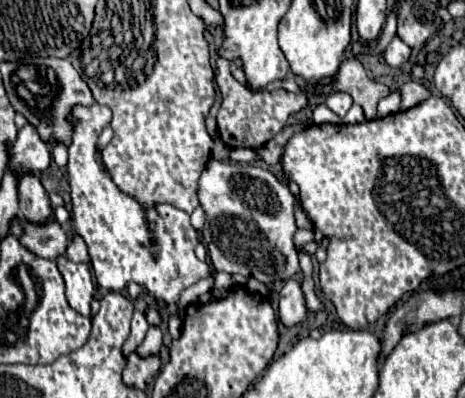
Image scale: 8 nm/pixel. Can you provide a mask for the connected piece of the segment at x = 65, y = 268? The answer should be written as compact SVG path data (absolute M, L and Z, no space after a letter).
M66 258L58 260L58 268L66 282L66 300L82 316L90 316L90 302L94 296L92 270L88 264L74 264Z

